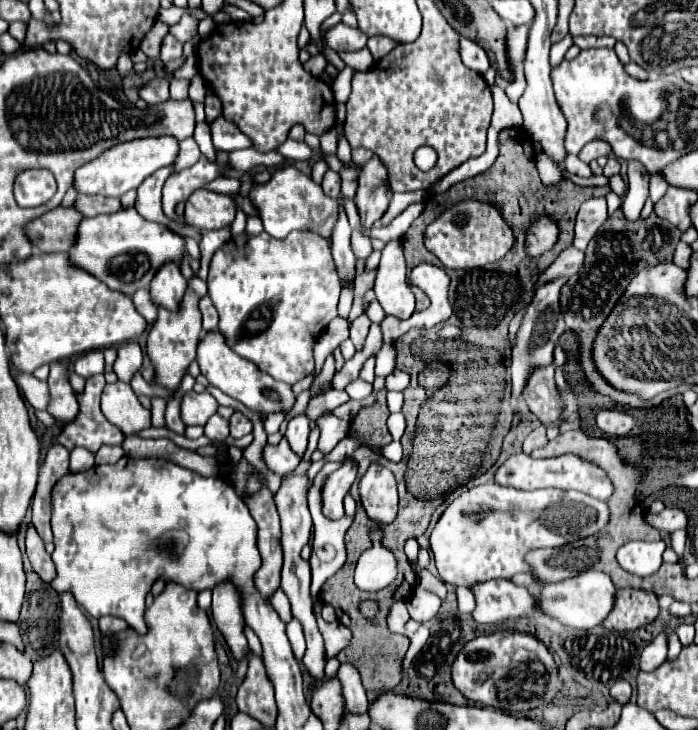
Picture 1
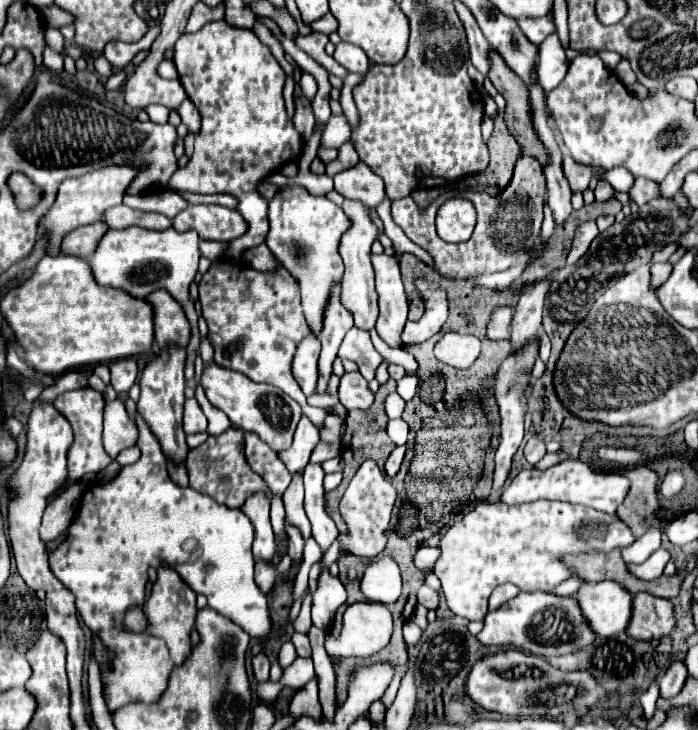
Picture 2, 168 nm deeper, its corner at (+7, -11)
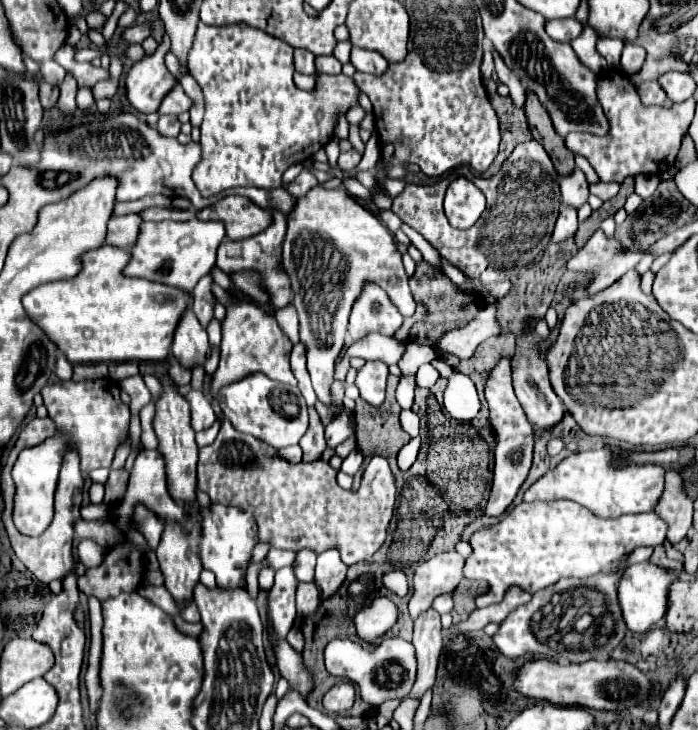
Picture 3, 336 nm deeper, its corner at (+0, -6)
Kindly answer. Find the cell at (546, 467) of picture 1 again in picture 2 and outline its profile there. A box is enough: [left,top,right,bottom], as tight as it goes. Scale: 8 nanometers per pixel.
[502,460,630,514]

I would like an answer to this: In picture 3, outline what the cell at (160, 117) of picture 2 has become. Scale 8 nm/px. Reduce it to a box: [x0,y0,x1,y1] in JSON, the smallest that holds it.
[157,115,181,137]

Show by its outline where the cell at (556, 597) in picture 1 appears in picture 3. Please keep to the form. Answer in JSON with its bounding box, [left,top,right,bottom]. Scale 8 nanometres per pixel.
[617,561,675,633]

